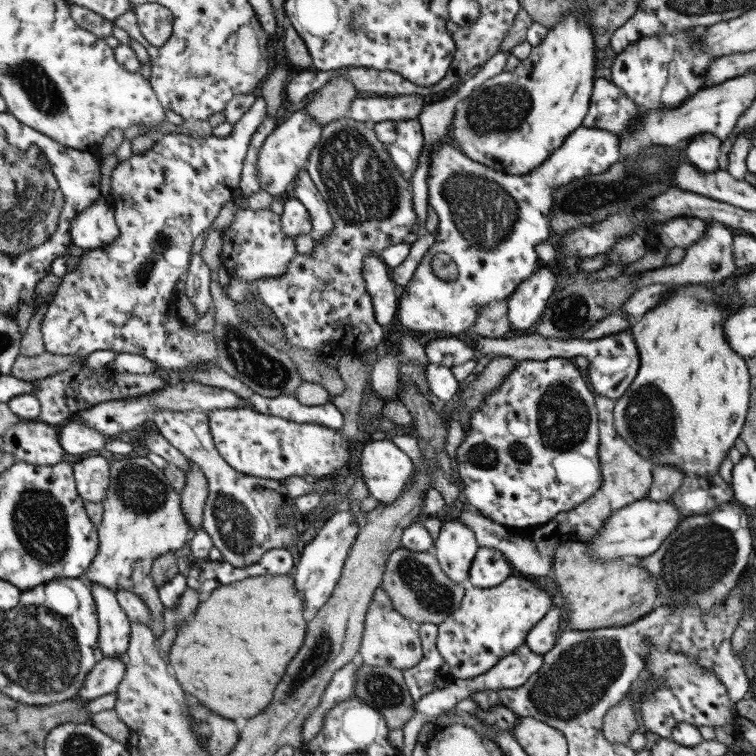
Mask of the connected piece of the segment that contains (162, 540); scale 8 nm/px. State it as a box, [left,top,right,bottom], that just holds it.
[82,455,193,642]

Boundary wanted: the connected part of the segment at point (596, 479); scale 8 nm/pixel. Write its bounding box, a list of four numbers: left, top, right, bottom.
[455,358,602,529]

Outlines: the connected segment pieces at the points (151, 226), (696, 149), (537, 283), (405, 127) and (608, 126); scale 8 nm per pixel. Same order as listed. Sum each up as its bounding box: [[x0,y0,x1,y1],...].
[[41,96,267,383],[686,132,722,174],[508,265,556,335],[373,118,425,181],[582,79,641,135]]

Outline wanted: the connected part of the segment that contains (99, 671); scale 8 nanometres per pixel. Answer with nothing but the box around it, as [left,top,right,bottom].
[73,656,127,702]

